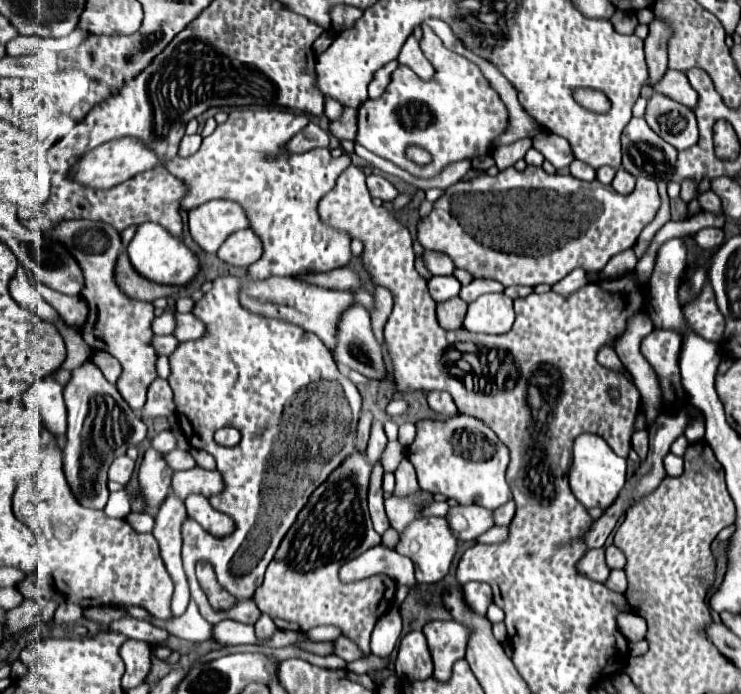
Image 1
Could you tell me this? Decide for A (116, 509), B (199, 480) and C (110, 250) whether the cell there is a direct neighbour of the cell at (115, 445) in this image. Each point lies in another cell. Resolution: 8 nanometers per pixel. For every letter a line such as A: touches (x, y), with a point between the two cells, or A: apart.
A: touches (107, 501)
B: apart
C: touches (126, 401)

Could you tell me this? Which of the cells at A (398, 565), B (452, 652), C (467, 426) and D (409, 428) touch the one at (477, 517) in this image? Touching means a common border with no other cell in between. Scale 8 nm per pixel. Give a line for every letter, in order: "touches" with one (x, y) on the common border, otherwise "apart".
A: apart
B: apart
C: touches (478, 503)
D: apart

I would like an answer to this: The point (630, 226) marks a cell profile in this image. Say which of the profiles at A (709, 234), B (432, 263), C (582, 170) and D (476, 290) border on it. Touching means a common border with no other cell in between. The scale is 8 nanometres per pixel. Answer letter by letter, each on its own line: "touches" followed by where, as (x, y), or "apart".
A: apart
B: touches (445, 255)
C: touches (580, 179)
D: touches (491, 279)

